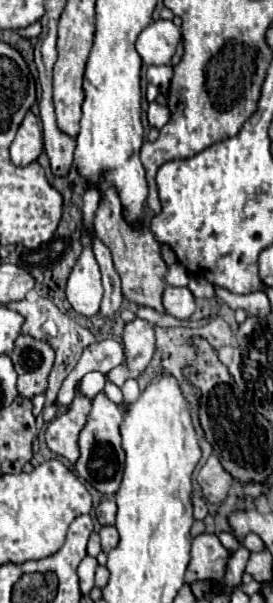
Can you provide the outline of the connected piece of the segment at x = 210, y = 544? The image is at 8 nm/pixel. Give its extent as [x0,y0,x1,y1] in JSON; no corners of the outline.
[186,534,230,584]

